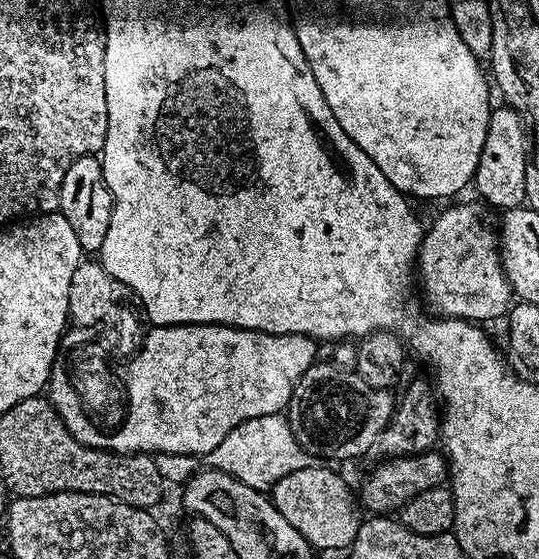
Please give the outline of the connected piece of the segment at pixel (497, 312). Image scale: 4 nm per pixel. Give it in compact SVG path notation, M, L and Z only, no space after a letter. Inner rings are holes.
M454 205L446 209L431 225L422 238L422 246L418 248L416 262L416 277L420 282L420 289L426 292L425 304L435 309L439 318L461 317L463 321L471 323L486 323L505 318L512 304L512 290L506 270L502 268L500 256L500 241L488 226L482 222L482 217L470 205Z

